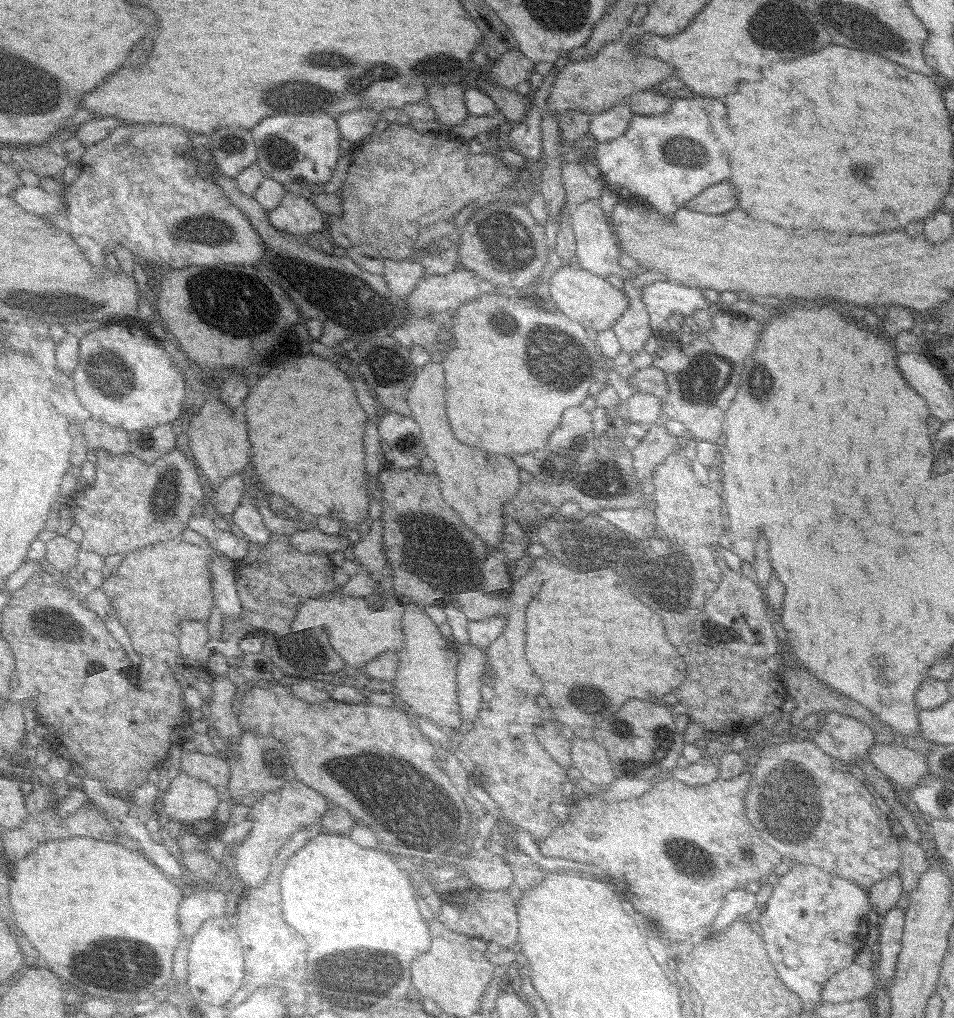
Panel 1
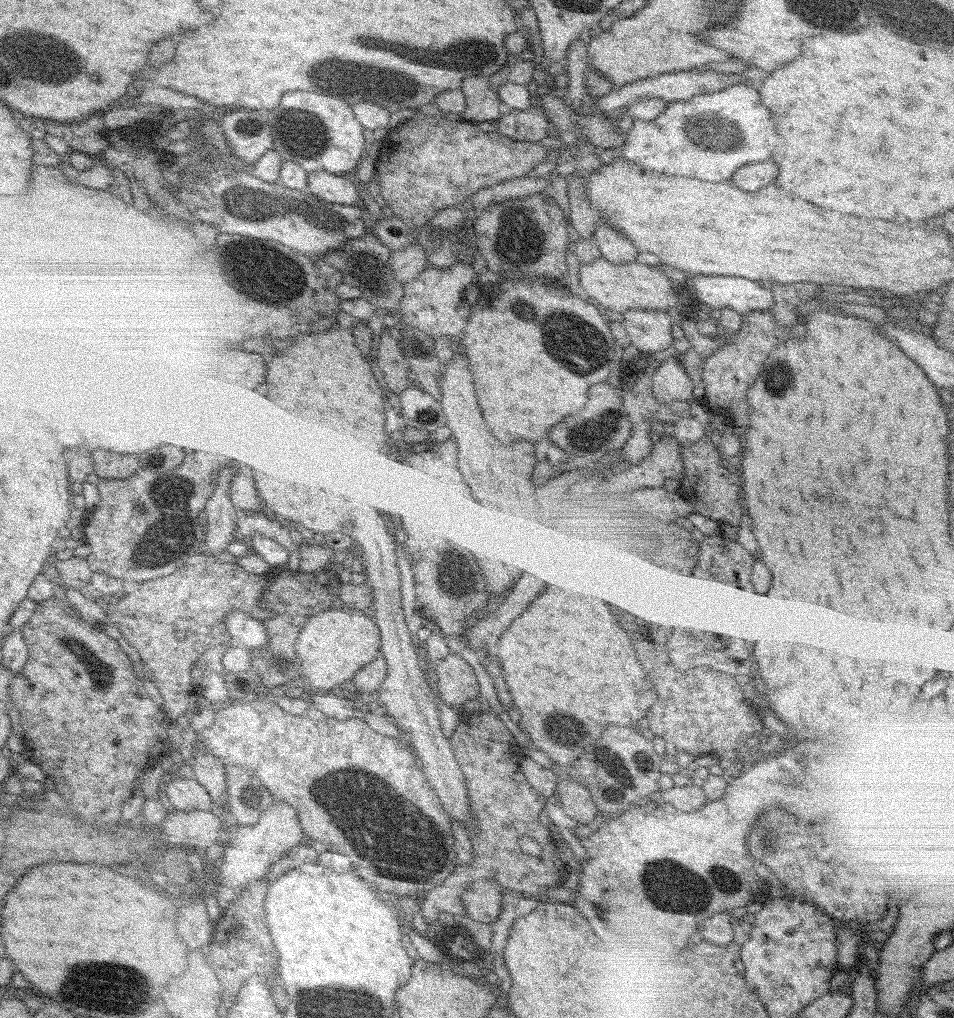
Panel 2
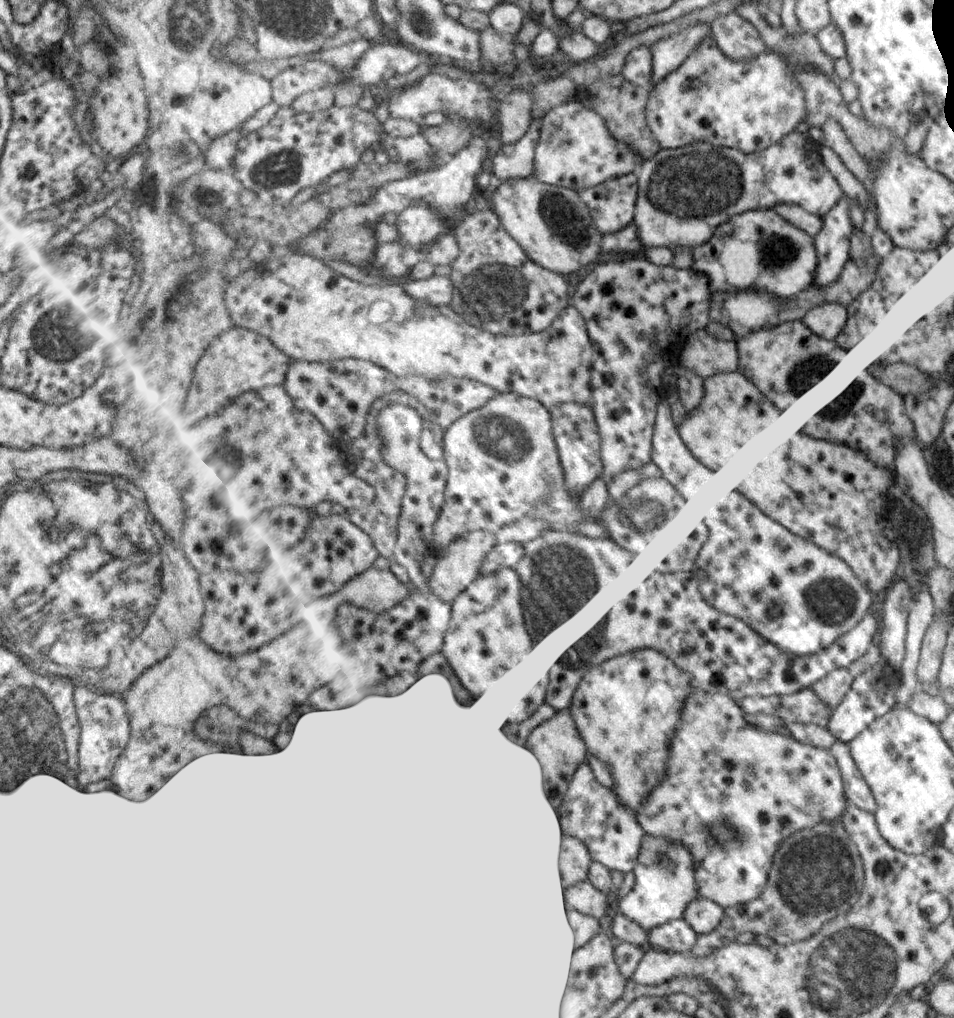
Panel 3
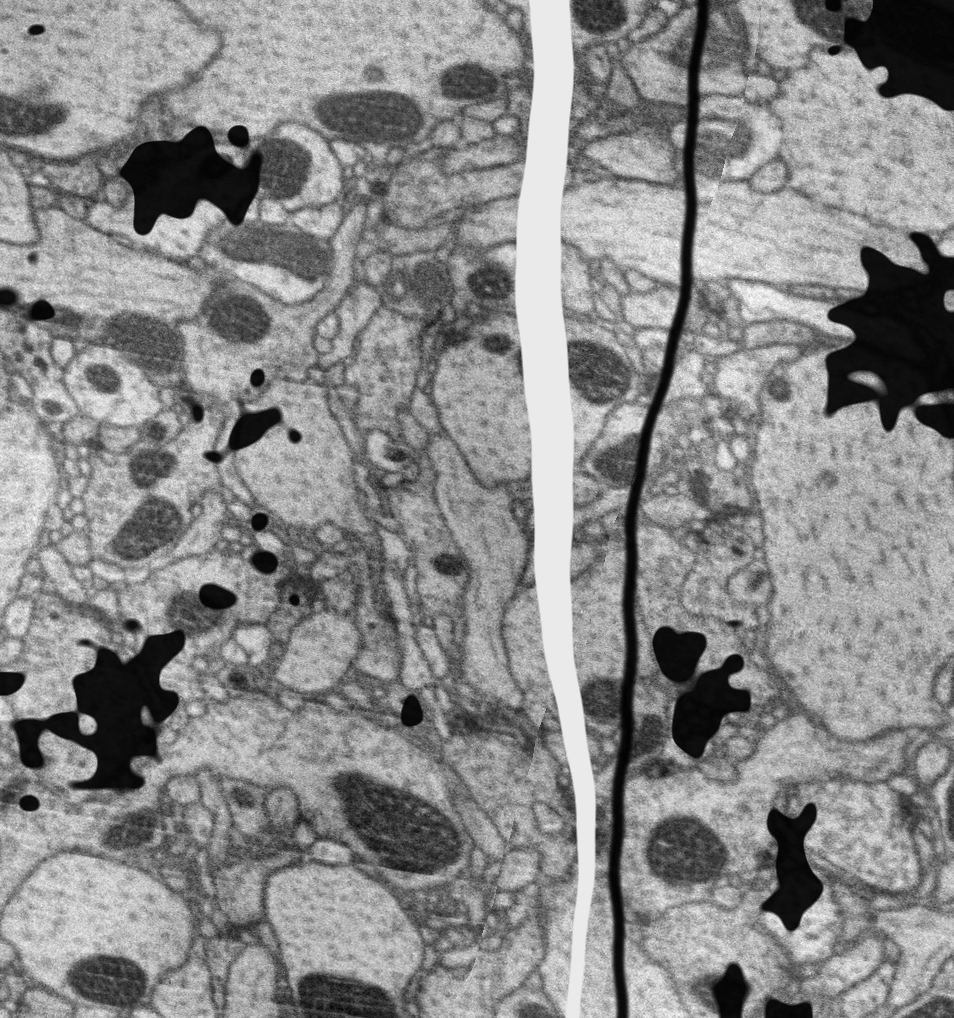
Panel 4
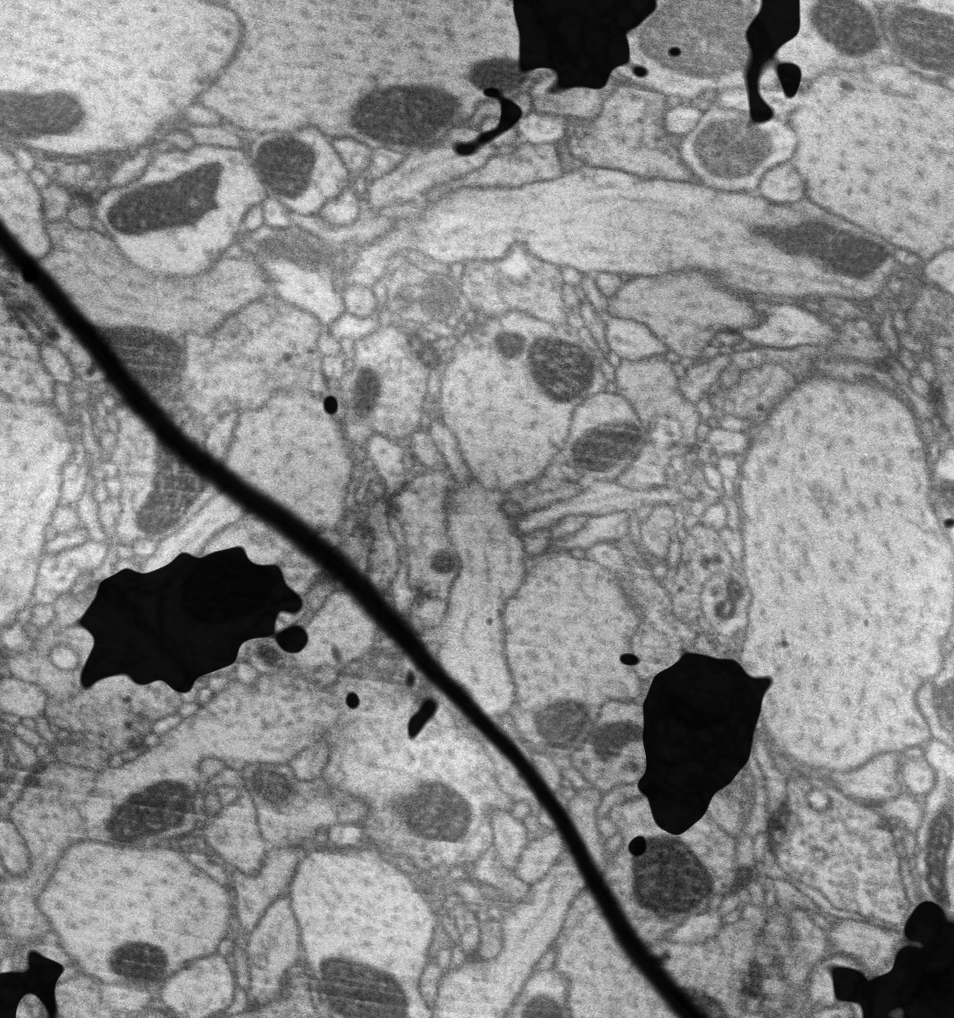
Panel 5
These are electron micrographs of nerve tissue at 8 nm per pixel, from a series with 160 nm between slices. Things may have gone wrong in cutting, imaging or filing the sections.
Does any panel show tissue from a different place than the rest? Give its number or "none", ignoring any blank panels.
3

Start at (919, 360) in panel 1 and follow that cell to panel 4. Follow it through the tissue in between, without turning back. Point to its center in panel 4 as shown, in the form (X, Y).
(759, 301)

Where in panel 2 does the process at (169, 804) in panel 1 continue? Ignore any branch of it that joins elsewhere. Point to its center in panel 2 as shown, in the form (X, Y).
(182, 830)

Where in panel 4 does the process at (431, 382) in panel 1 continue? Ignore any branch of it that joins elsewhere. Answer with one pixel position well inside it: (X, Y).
(480, 517)

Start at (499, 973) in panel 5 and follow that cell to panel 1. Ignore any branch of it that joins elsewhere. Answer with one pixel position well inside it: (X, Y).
(453, 974)

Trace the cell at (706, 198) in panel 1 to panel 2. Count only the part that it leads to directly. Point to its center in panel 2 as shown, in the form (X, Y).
(753, 179)

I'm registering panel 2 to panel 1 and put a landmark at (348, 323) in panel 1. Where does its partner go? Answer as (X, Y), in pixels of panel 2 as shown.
(371, 293)

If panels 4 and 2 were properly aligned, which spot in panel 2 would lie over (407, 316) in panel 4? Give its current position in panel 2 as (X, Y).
(436, 282)

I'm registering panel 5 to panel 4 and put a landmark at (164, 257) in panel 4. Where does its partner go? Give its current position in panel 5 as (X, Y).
(162, 259)

